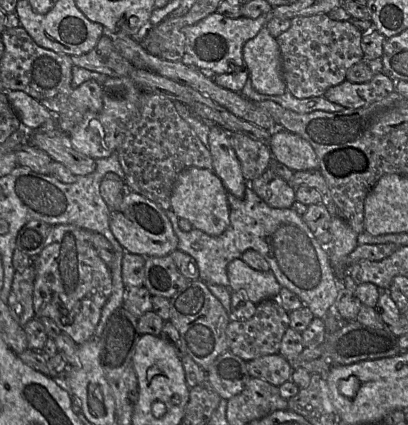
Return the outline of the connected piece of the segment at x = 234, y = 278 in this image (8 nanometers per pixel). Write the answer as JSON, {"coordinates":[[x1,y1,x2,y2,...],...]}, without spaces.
{"coordinates":[[236,258,227,265,229,289,244,291,248,299,256,305,266,299,276,297,282,286,272,271,257,271]]}

